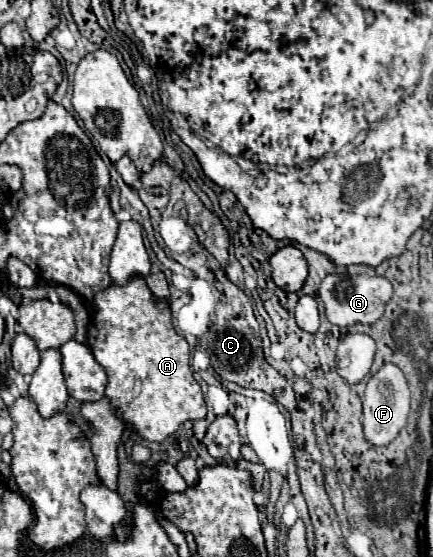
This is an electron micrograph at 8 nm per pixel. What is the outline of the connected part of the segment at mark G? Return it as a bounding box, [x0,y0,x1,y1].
[319,272,393,328]

